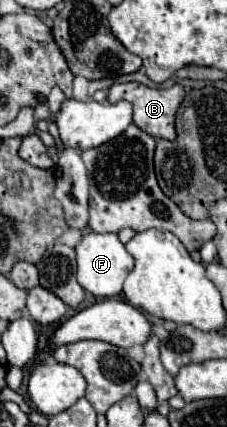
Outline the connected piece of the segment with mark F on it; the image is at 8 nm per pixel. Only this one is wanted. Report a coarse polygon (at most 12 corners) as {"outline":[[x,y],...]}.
{"outline":[[85,233],[77,281],[95,297],[117,297],[133,255],[117,233]]}

